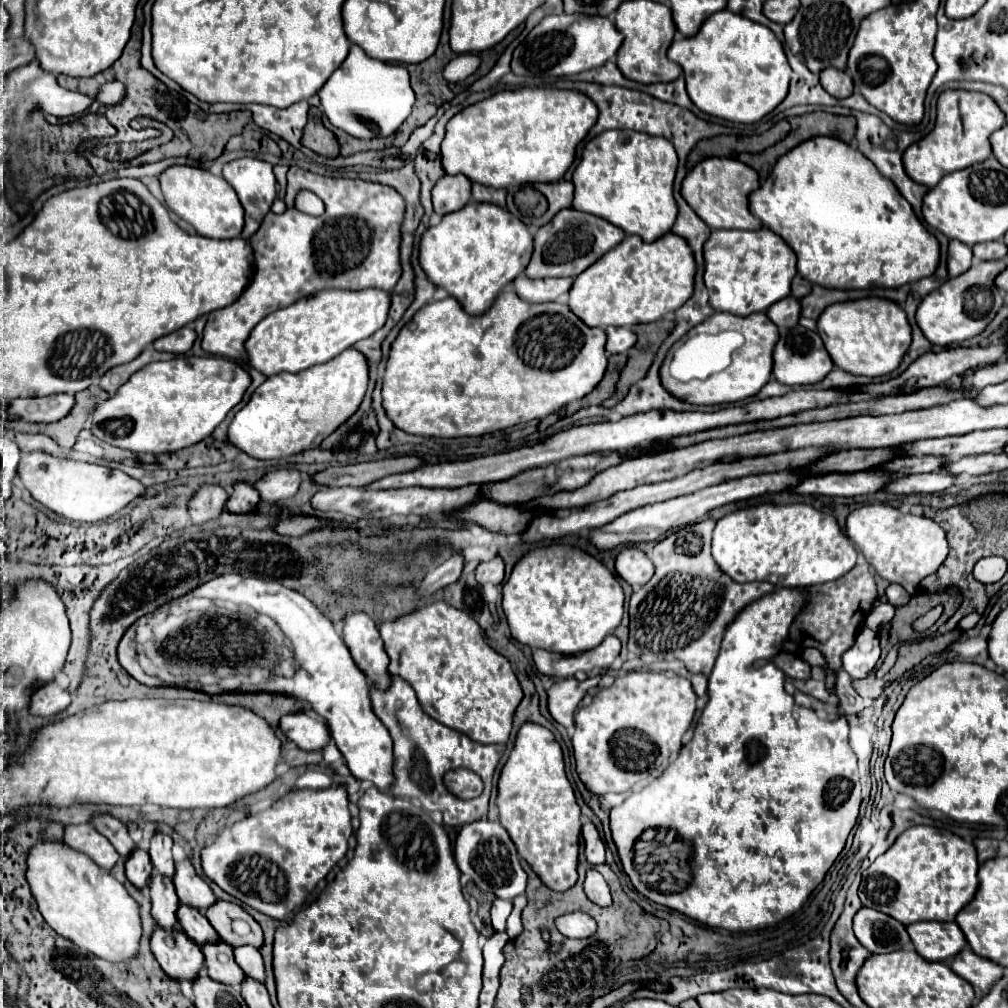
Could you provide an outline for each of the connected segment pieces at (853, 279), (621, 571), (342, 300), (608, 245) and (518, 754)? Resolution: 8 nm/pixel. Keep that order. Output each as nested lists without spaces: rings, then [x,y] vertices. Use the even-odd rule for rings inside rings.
[[[811,138],[779,158],[773,174],[749,196],[749,208],[795,250],[801,276],[793,278],[791,294],[797,298],[811,292],[813,284],[899,288],[931,276],[939,266],[937,238],[921,224],[897,186],[839,138]]]
[[[635,546],[623,548],[615,558],[617,574],[631,586],[643,586],[653,576],[653,564],[649,562],[647,554]]]
[[[365,288],[365,290],[323,290],[295,304],[271,312],[251,332],[245,348],[251,366],[265,376],[277,372],[301,372],[309,366],[329,362],[355,342],[369,338],[383,328],[389,316],[391,292]]]
[[[565,208],[559,214],[555,214],[555,218],[549,224],[537,230],[533,258],[525,274],[529,278],[577,276],[583,270],[587,270],[591,264],[595,264],[603,254],[613,250],[623,238],[625,238],[625,232],[613,226],[611,222],[587,212],[579,212],[575,208]]]
[[[525,722],[509,760],[497,782],[499,820],[517,846],[517,852],[551,890],[569,890],[577,882],[577,852],[581,834],[581,810],[565,776],[563,752],[553,732],[541,724]]]

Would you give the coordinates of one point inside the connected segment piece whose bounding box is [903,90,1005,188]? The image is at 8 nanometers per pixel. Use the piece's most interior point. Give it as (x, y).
(965, 120)

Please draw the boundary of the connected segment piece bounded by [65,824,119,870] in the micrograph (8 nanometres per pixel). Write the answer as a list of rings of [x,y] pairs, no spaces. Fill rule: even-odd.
[[[77,824],[65,828],[65,844],[77,852],[87,854],[99,868],[111,870],[119,860],[113,844],[99,834],[91,824]]]

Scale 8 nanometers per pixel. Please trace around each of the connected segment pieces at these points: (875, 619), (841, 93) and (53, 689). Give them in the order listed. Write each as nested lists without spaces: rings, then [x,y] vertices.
[[[881,604],[881,606],[877,606],[877,608],[867,616],[865,626],[871,628],[871,630],[877,630],[879,626],[891,622],[893,614],[895,614],[895,606],[891,606],[891,604]]]
[[[827,68],[819,76],[821,76],[821,82],[823,82],[823,88],[831,96],[849,98],[853,94],[853,80],[851,80],[851,76],[847,72],[837,70],[837,68]]]
[[[47,682],[45,686],[39,686],[37,690],[33,690],[29,712],[53,716],[53,714],[65,710],[69,706],[69,702],[71,702],[69,690],[61,688],[57,682]]]

